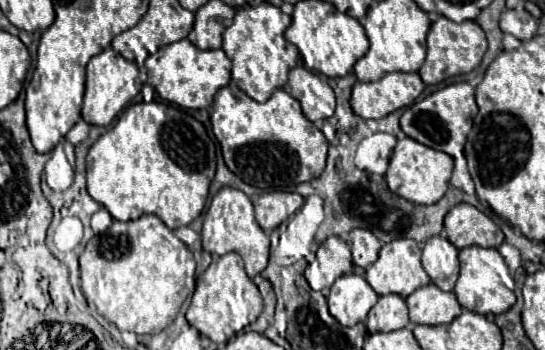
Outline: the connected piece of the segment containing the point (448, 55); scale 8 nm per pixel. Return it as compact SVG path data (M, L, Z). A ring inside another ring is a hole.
M439 17L437 21L431 23L431 29L427 33L427 59L419 69L419 77L423 79L425 85L437 85L447 77L469 73L481 63L485 51L487 39L483 29L475 21L455 23L447 17Z

